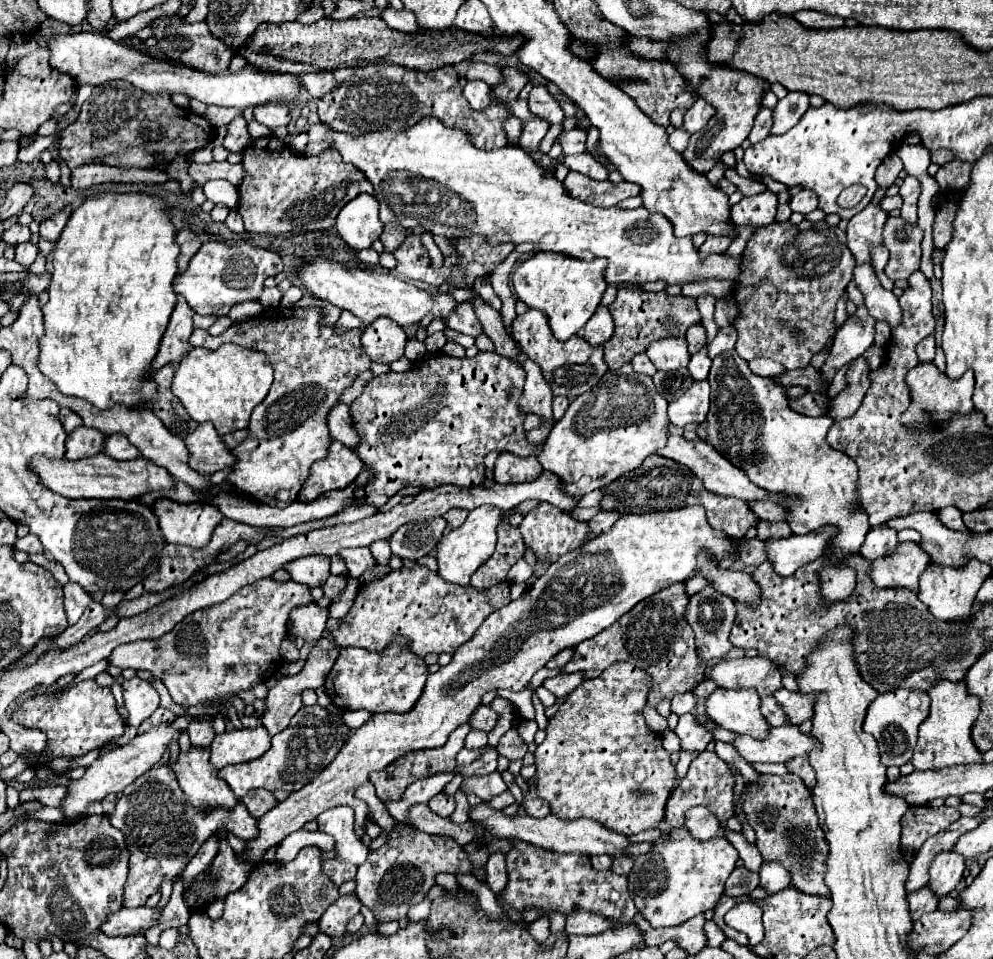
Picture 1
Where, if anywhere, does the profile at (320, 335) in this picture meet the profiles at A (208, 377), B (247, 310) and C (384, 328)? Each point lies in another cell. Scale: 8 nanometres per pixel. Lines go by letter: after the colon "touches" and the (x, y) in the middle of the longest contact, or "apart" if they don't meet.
A: touches (250, 349)
B: touches (251, 317)
C: touches (362, 346)

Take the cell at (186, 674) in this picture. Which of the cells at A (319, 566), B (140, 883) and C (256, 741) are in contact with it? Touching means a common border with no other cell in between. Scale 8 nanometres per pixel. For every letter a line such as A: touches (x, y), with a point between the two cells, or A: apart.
A: touches (301, 583)
B: apart
C: apart

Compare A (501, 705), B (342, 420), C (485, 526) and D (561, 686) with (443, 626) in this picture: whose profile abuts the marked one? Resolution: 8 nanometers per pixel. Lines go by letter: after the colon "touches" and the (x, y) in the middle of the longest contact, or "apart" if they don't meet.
A: apart
B: apart
C: touches (451, 582)
D: apart

